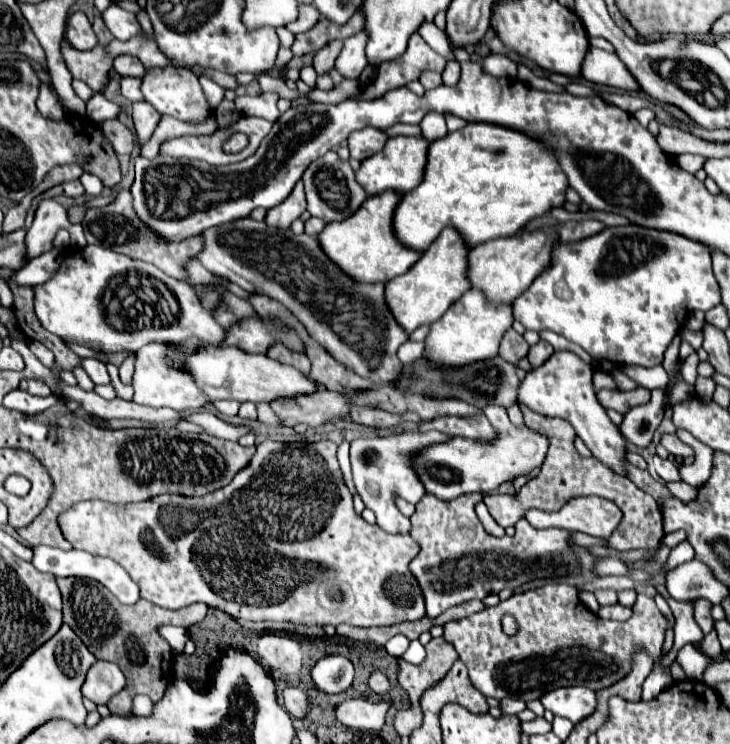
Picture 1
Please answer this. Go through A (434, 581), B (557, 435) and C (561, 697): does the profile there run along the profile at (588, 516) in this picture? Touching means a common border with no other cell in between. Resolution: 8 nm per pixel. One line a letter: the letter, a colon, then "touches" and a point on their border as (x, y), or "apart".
A: touches (546, 527)
B: touches (582, 496)
C: apart

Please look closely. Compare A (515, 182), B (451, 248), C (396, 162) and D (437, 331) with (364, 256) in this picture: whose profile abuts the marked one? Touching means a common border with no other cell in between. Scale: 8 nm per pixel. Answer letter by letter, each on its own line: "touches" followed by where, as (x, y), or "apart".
A: touches (394, 231)
B: touches (406, 271)
C: touches (386, 190)
D: apart

